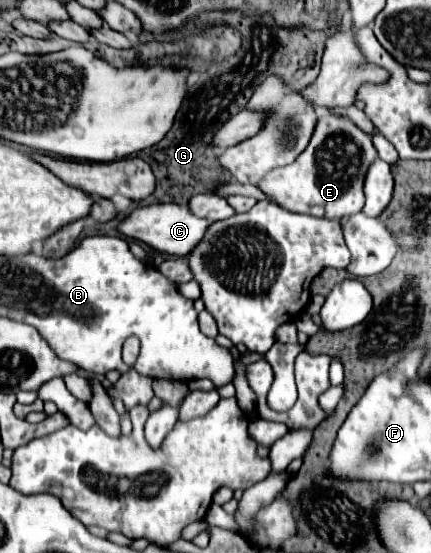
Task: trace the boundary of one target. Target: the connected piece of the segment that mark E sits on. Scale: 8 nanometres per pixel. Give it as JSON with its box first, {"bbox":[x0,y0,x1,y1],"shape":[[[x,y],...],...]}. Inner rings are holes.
{"bbox":[259,113,377,219],"shape":[[[321,113],[307,149],[291,163],[267,173],[259,189],[273,197],[277,205],[293,213],[339,219],[363,209],[363,181],[369,165],[377,159],[371,135],[361,131],[349,117]]]}

